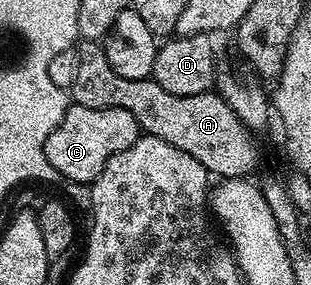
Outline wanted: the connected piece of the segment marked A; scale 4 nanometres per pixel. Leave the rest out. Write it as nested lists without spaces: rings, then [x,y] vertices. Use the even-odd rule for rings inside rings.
[[[79,39],[77,52],[74,81],[68,87],[68,96],[73,103],[89,108],[128,110],[145,135],[160,138],[160,142],[168,142],[168,146],[176,146],[176,150],[184,150],[184,154],[192,154],[192,158],[196,158],[196,162],[203,164],[207,173],[215,177],[246,178],[251,175],[250,171],[258,164],[255,133],[248,131],[244,122],[232,114],[232,106],[228,106],[217,91],[181,96],[168,94],[168,90],[153,78],[120,78],[120,74],[108,66],[105,47],[96,40]]]

